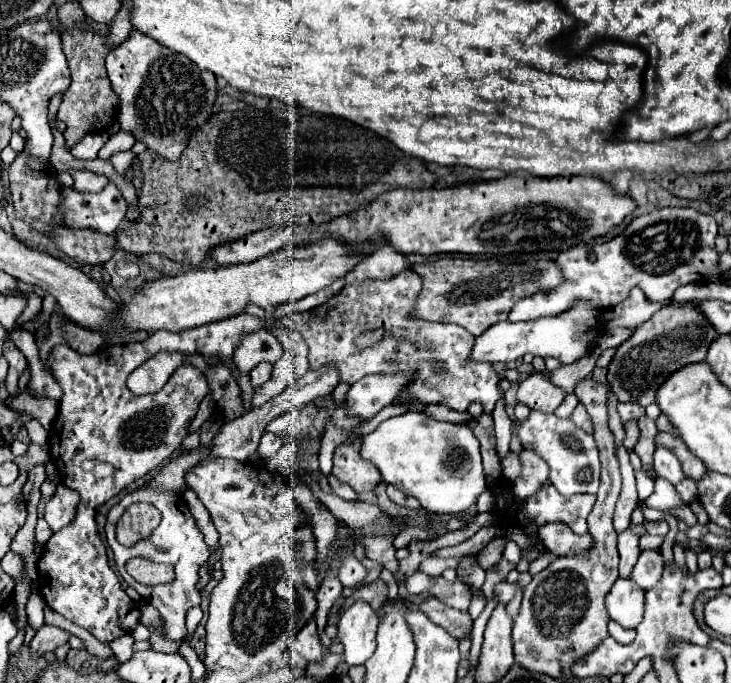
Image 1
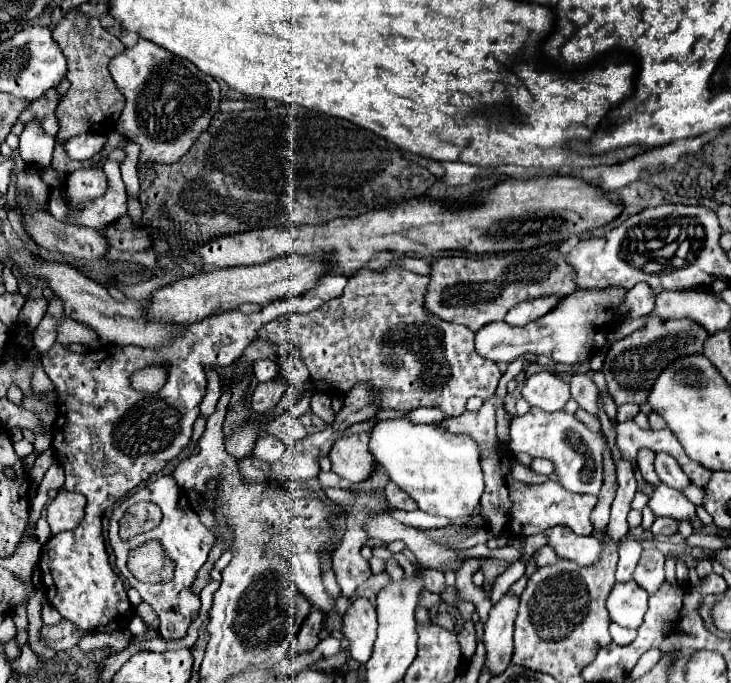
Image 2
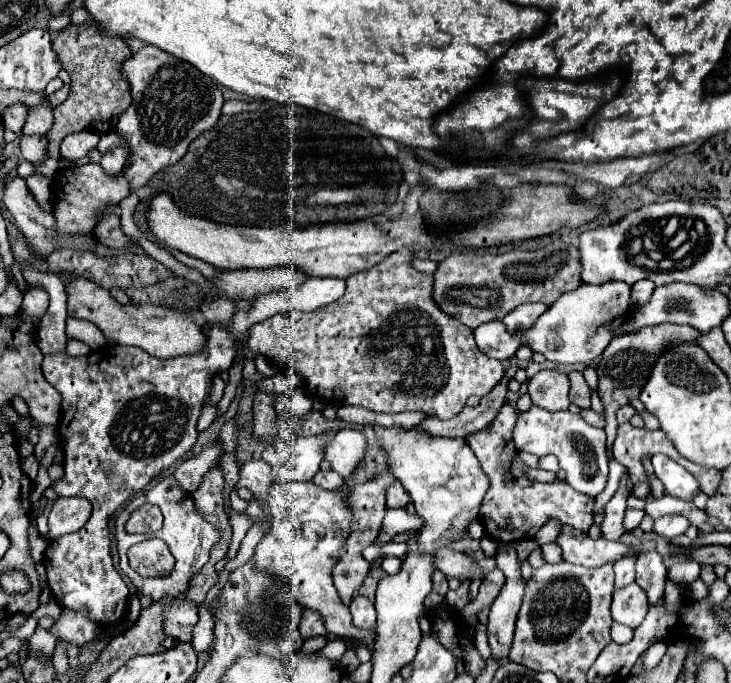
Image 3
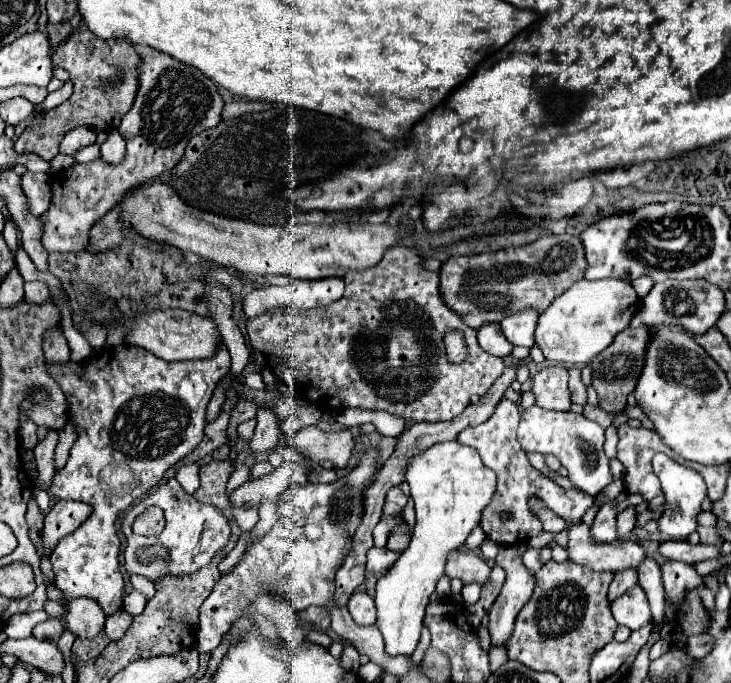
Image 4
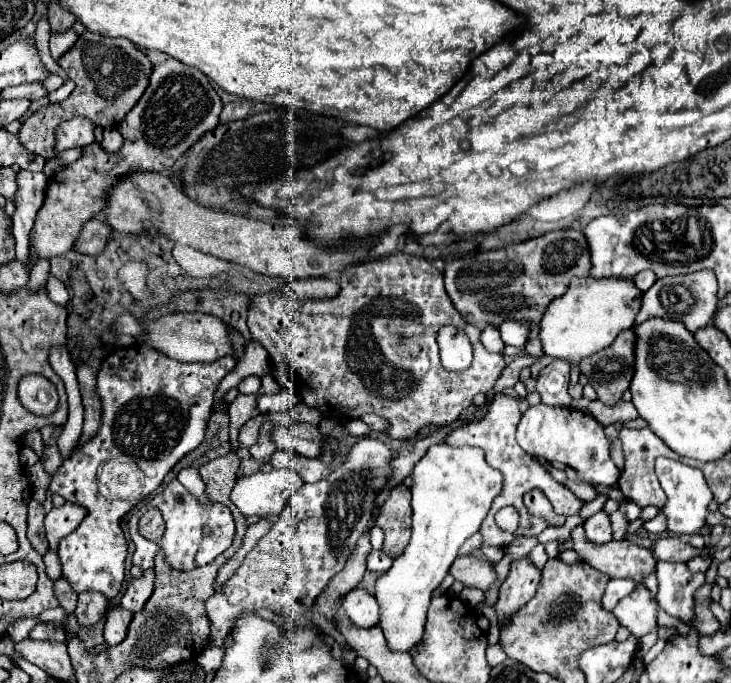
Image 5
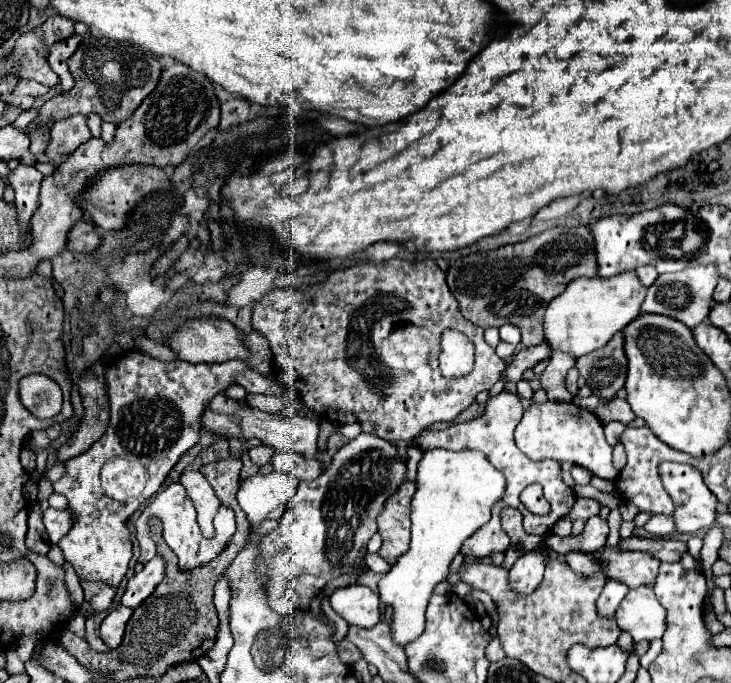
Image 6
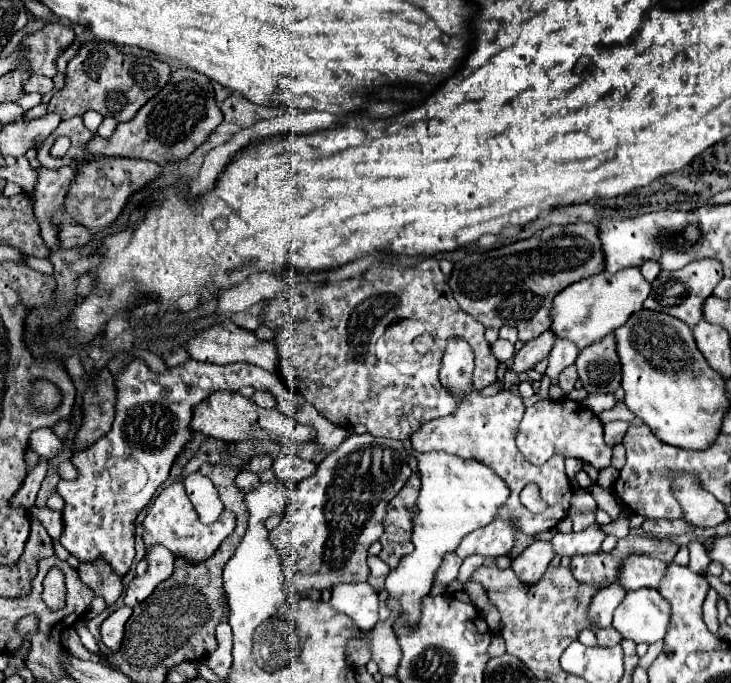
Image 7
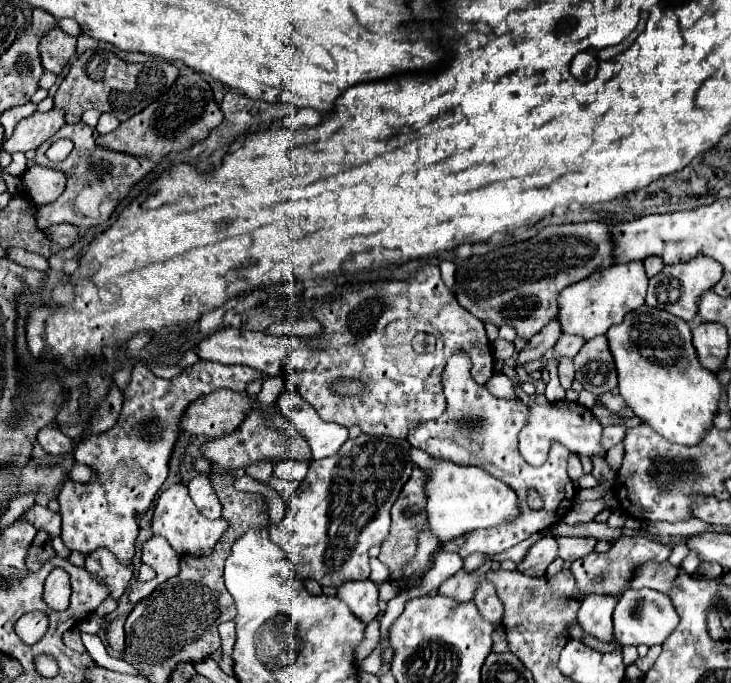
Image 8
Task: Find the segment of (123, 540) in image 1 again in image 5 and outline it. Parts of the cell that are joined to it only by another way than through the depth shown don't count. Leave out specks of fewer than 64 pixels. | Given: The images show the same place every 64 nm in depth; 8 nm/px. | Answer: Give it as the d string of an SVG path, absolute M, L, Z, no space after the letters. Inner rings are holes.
M150 508L142 518L140 518L140 534L144 538L150 538L152 542L160 542L160 538L165 531L165 524L161 512L156 508Z

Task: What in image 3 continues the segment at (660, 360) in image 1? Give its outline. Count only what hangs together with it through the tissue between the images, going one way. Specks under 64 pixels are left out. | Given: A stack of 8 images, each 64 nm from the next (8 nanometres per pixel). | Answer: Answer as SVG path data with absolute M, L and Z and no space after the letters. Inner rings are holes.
M660 324L660 326L644 326L630 334L618 334L612 338L612 344L604 350L604 354L598 358L596 372L598 372L598 396L604 404L604 416L606 416L606 450L612 452L614 438L616 438L616 412L624 404L630 404L630 400L638 398L640 388L644 386L644 380L648 378L648 372L652 368L652 360L668 348L668 344L678 342L694 342L696 336L700 336L694 328L688 326L676 326L676 324Z

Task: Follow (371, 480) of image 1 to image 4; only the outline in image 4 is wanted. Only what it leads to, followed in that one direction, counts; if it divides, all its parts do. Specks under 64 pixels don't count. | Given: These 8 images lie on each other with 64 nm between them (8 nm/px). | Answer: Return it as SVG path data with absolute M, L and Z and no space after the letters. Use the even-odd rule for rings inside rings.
M304 426L296 434L288 436L288 444L314 462L332 460L336 468L344 468L348 464L354 446L352 434L348 430L328 434L316 426Z

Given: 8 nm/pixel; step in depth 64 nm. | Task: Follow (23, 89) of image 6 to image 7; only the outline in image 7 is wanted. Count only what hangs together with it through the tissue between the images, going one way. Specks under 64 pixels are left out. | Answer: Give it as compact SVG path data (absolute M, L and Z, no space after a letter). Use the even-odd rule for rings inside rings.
M32 76L26 84L24 84L24 90L26 92L40 92L40 94L46 94L54 88L54 82L52 78L48 76Z

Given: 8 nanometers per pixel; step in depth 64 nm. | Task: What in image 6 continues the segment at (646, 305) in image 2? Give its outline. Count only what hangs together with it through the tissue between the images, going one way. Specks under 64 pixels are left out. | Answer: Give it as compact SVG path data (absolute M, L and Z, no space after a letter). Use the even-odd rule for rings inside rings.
M640 266L640 268L636 270L636 274L638 274L638 278L640 278L640 282L642 282L644 286L652 286L652 282L654 282L656 276L658 276L656 268L652 268L652 266Z

